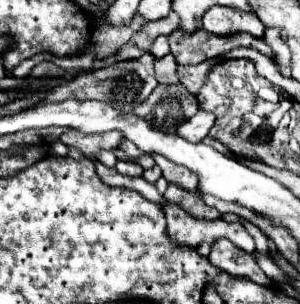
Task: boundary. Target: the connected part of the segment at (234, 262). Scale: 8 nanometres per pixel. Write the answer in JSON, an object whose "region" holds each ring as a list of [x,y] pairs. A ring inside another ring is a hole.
{"region":[[[216,239],[212,243],[212,251],[208,255],[208,261],[216,267],[222,269],[230,275],[238,275],[238,277],[246,277],[258,285],[270,287],[272,279],[264,275],[264,271],[258,267],[256,257],[244,253],[240,247],[236,247],[234,243],[230,243],[228,239]]]}

